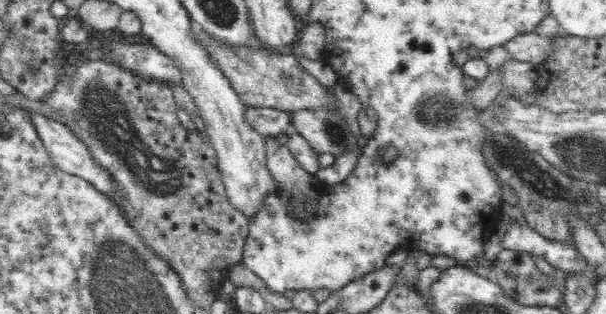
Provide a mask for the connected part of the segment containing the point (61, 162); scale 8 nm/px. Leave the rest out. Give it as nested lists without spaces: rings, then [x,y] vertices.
[[[23,110],[23,112],[26,120],[35,128],[37,137],[42,141],[50,161],[55,164],[55,167],[62,169],[65,173],[87,180],[103,193],[112,192],[108,173],[100,171],[96,165],[91,163],[85,144],[78,137],[75,137],[71,130],[67,129],[61,122],[47,117],[47,115],[37,113],[37,111]]]

